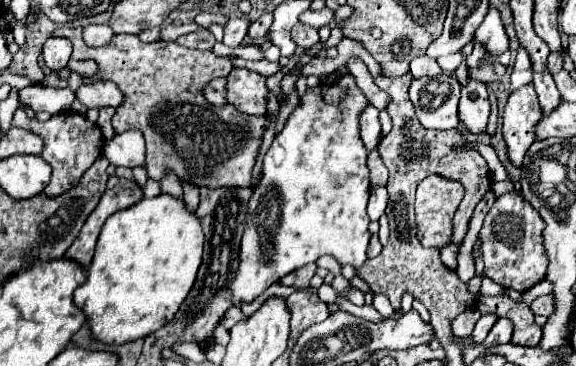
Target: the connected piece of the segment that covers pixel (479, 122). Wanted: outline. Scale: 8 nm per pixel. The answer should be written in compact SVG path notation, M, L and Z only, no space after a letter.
M461 66L455 70L455 75L462 86L460 121L472 133L486 131L486 123L488 123L488 115L490 115L490 99L488 99L486 83L468 79L467 68Z

